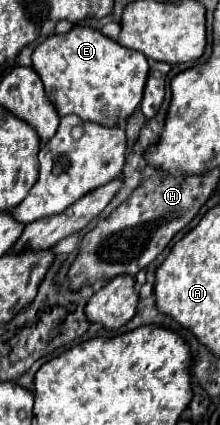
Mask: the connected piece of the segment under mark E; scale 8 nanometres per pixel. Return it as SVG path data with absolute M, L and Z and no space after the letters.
M75 26L67 34L55 34L41 42L33 52L33 68L39 72L59 116L75 114L85 122L123 126L141 104L149 62L141 52L123 48L99 30Z

